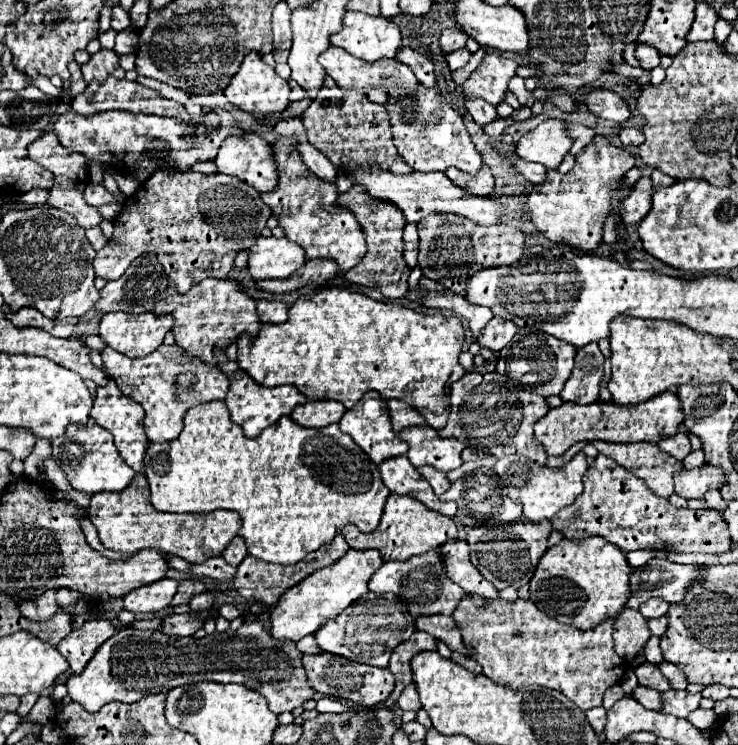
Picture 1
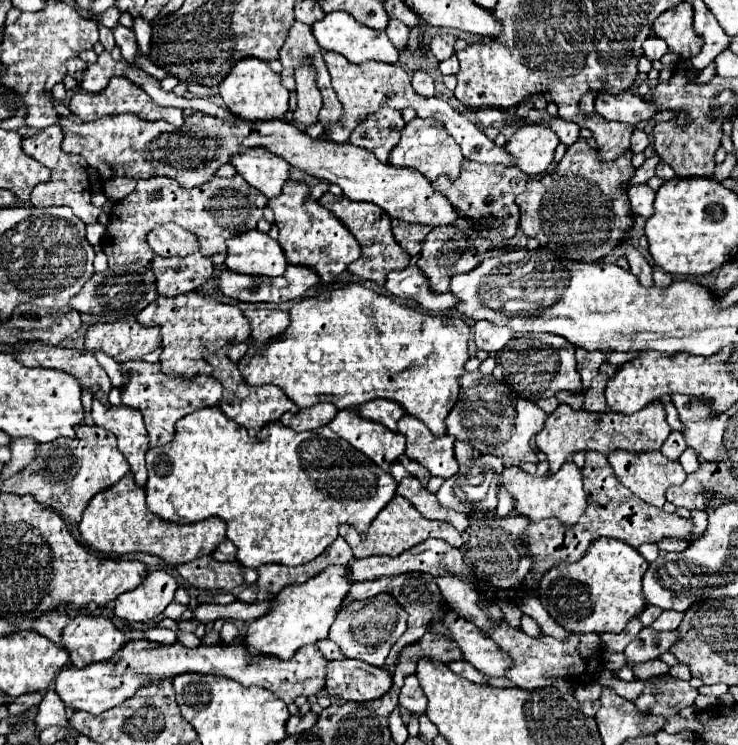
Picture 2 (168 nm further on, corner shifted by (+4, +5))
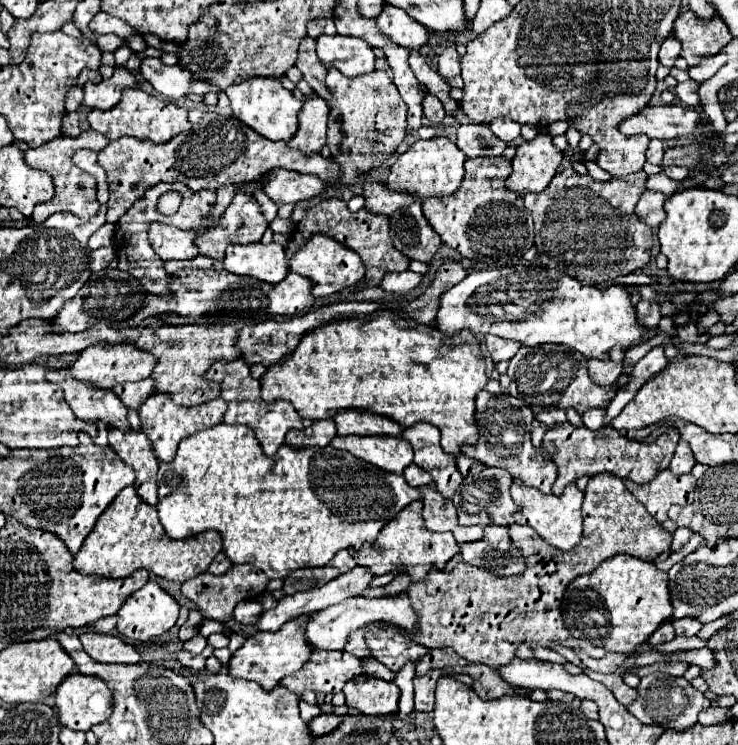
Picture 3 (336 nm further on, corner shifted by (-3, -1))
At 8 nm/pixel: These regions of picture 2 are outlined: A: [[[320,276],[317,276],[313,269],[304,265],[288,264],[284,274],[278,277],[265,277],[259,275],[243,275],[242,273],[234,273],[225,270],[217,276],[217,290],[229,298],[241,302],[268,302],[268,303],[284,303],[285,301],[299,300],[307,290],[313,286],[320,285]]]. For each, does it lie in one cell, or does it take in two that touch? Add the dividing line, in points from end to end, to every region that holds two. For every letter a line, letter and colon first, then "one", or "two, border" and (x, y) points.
A: one

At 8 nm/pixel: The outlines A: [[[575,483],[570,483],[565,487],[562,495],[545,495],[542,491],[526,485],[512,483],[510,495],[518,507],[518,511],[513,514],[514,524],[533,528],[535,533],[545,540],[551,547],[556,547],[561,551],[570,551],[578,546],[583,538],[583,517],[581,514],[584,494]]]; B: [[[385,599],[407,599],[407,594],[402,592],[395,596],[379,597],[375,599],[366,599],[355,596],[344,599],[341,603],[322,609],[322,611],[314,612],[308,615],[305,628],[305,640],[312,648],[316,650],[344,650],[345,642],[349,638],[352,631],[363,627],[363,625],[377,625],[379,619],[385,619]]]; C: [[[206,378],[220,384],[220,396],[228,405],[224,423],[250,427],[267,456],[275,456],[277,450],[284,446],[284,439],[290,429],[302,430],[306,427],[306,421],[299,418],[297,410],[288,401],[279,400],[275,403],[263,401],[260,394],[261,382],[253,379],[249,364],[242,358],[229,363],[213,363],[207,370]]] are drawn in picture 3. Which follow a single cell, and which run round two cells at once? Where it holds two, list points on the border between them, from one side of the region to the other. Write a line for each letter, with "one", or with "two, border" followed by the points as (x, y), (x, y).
A: one
B: one
C: one

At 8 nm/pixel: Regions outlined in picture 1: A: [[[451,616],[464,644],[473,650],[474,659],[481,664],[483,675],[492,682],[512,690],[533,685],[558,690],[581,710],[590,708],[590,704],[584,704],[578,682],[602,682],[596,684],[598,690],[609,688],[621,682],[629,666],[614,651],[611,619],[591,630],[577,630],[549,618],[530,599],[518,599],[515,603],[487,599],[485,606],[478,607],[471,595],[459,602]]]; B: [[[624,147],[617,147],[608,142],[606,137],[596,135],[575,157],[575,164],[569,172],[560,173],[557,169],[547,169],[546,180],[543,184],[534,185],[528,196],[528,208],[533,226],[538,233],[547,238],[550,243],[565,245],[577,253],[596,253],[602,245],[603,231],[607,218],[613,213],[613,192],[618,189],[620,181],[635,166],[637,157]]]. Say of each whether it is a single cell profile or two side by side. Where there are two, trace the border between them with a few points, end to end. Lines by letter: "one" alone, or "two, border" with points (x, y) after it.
A: one
B: one

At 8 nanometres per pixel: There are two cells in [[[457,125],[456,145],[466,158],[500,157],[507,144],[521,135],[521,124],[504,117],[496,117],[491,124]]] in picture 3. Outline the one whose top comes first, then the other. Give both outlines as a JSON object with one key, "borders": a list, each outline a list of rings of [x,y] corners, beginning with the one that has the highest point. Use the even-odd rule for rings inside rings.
{"borders":[[[[496,117],[489,127],[496,137],[508,144],[521,135],[521,124],[509,118]]],[[[489,124],[458,125],[456,145],[463,151],[466,158],[472,157],[500,157],[508,147],[491,131]]]]}

